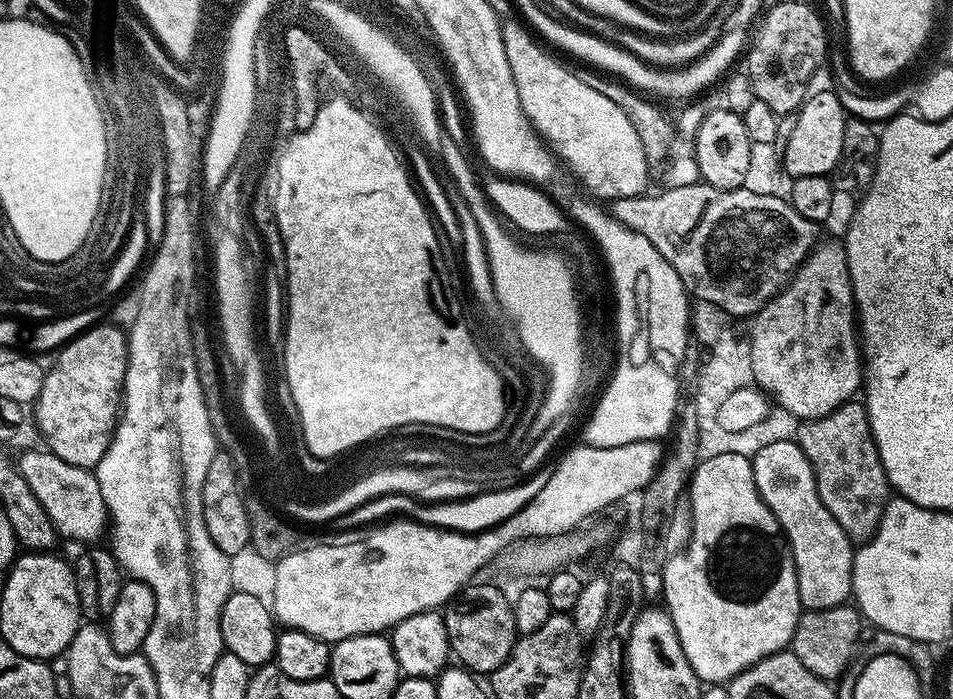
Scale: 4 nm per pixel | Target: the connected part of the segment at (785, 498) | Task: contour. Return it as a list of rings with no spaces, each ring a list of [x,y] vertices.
[[[795,440],[771,442],[750,457],[758,494],[780,523],[794,558],[800,606],[804,610],[826,610],[849,603],[852,595],[853,541],[838,526],[834,514],[819,497],[814,470]]]

